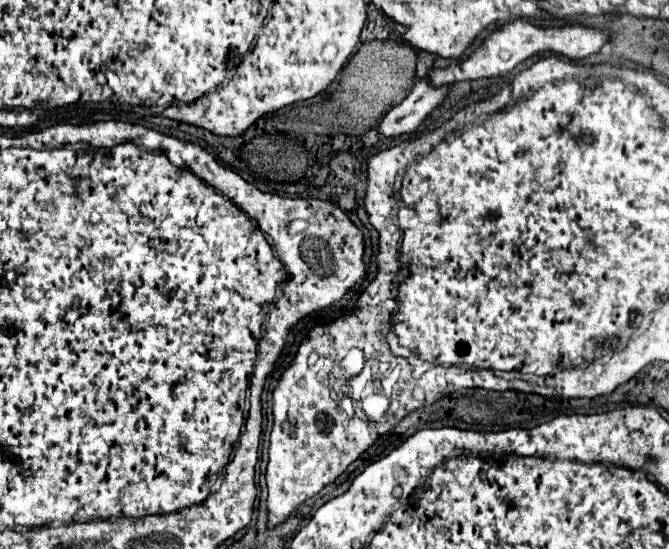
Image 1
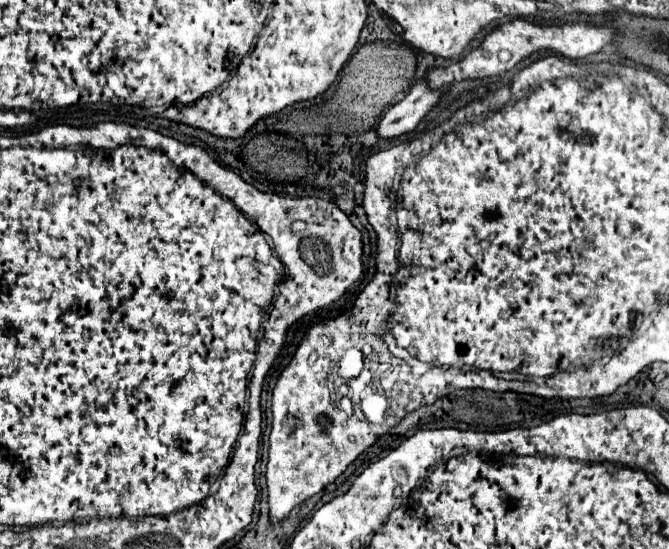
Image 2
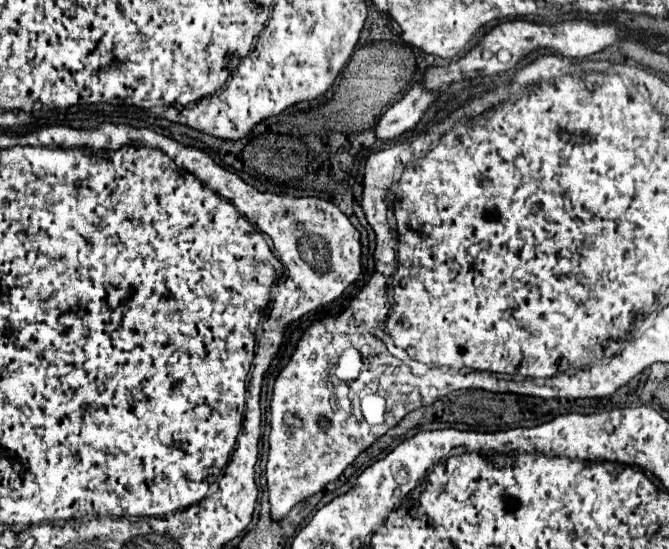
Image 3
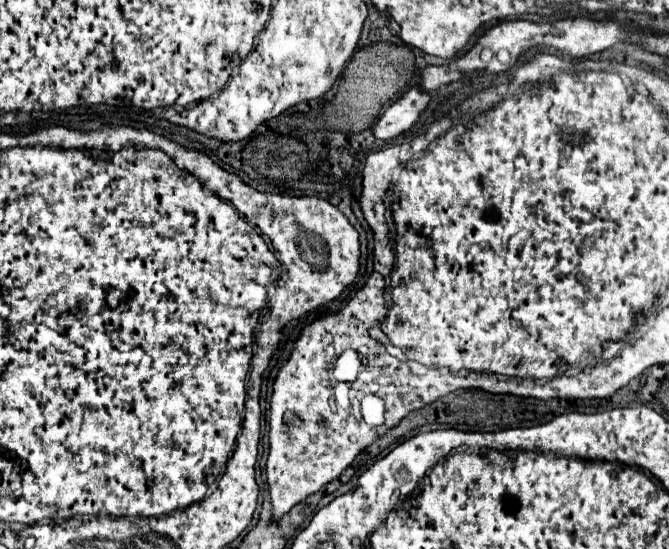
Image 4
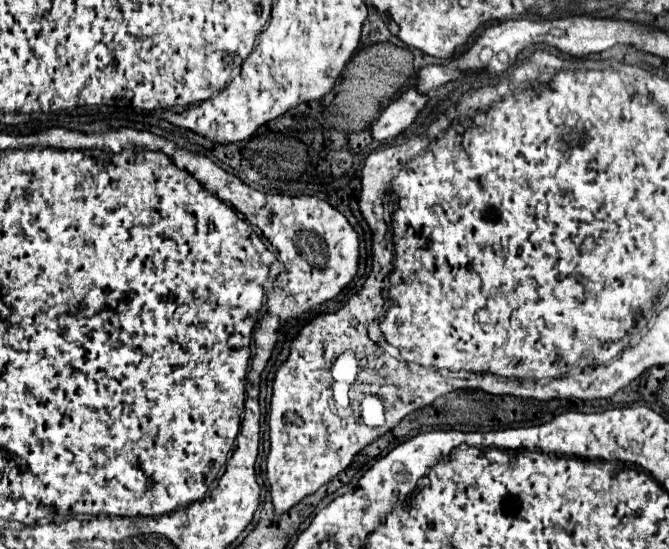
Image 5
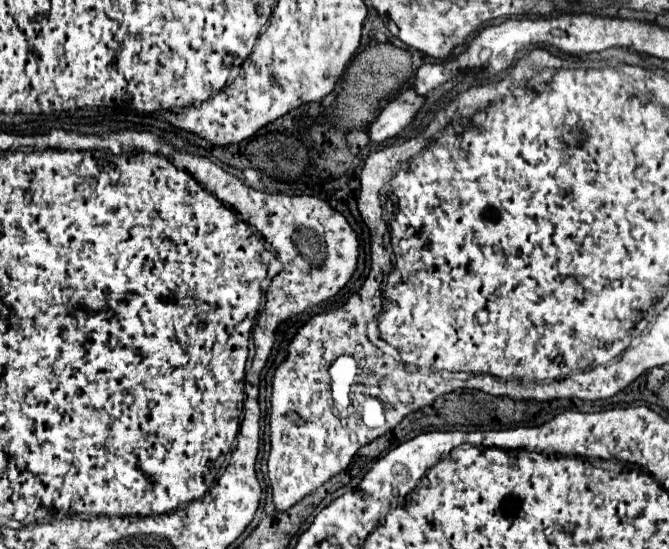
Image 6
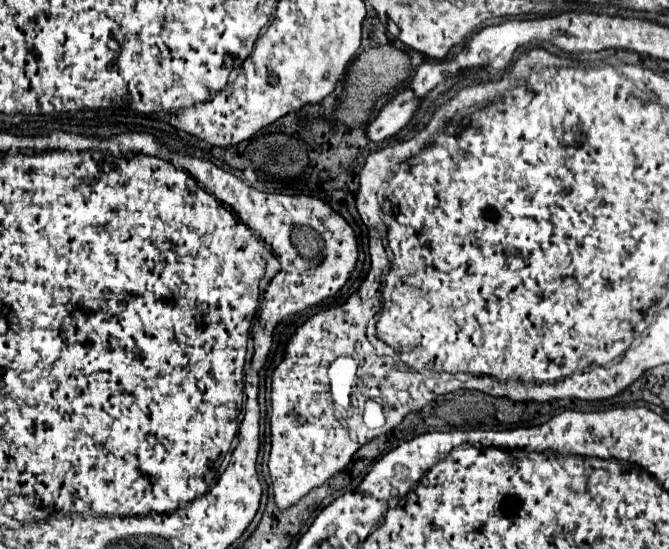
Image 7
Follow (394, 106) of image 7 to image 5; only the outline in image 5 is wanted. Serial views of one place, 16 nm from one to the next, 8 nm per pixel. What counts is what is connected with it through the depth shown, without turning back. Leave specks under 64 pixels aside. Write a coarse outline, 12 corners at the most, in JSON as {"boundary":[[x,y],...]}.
{"boundary":[[404,90],[370,126],[374,140],[406,130],[428,96]]}

